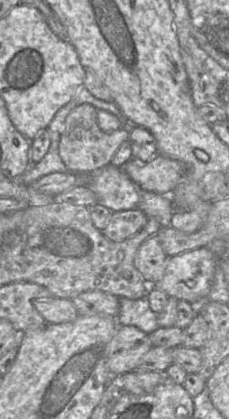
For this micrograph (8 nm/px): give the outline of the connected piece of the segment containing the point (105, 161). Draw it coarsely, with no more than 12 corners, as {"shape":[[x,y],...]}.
{"shape":[[81,104],[65,119],[59,155],[77,174],[111,163],[129,127],[101,130]]}

